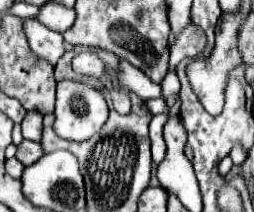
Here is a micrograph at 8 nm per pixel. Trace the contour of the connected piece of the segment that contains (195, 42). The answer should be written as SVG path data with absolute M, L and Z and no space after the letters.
M191 23L189 29L185 29L185 31L177 37L177 41L175 41L173 49L171 49L169 68L173 69L175 65L177 65L181 59L185 59L185 57L199 57L199 55L203 55L205 43L207 43L207 39L205 39L203 31L199 31L199 29Z

